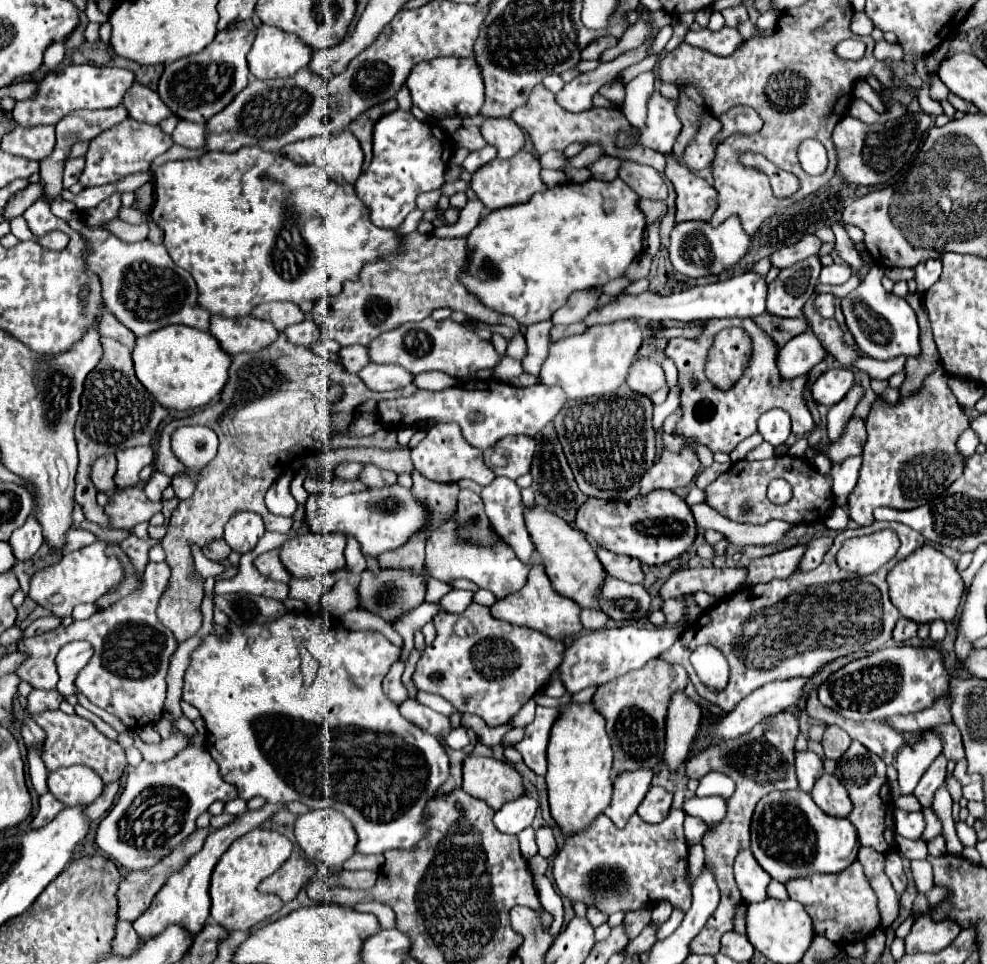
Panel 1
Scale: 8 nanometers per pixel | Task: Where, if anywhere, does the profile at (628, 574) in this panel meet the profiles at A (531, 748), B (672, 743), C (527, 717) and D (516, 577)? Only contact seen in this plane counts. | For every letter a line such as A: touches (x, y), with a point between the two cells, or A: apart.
A: apart
B: apart
C: apart
D: apart

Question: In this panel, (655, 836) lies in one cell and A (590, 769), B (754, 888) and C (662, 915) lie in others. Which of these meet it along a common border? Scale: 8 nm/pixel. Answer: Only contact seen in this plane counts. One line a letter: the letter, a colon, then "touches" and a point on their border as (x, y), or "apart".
A: touches (587, 828)
B: apart
C: touches (663, 902)

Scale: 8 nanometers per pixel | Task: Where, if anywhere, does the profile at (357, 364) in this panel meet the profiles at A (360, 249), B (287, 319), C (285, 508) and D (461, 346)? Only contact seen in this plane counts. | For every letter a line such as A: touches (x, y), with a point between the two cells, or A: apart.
A: apart
B: apart
C: apart
D: touches (368, 354)

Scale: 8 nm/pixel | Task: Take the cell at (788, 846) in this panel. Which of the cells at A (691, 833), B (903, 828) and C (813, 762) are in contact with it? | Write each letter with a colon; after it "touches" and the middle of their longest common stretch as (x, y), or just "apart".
A: apart
B: apart
C: touches (803, 790)

